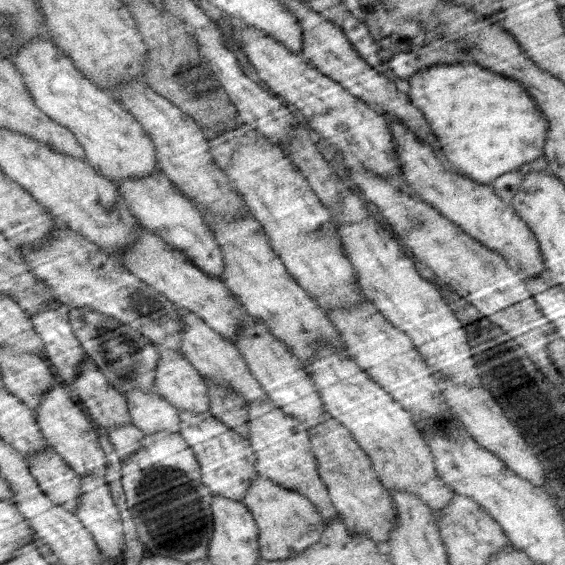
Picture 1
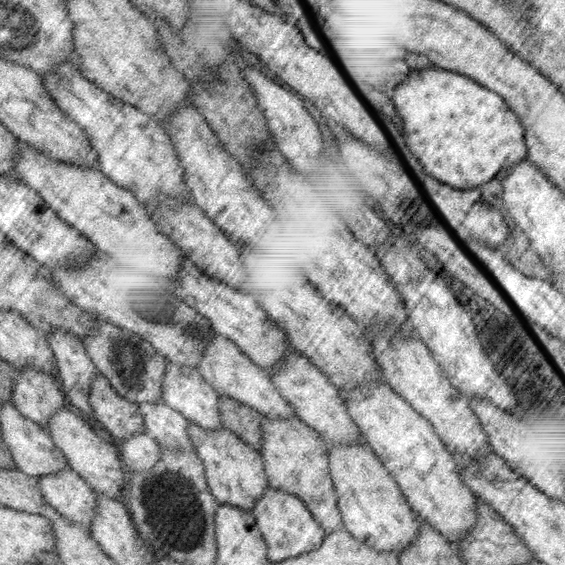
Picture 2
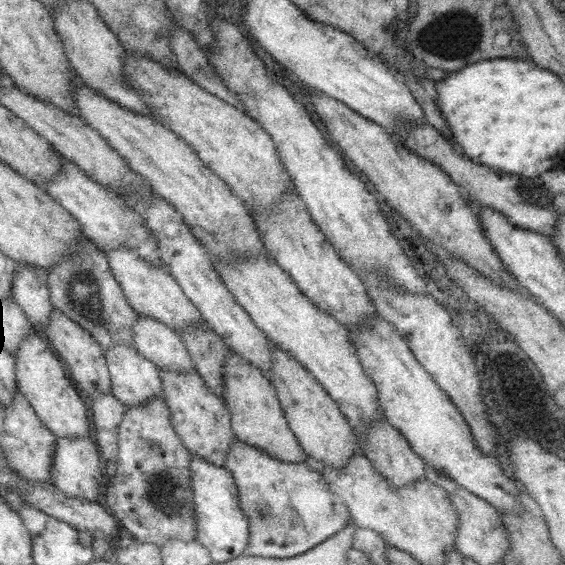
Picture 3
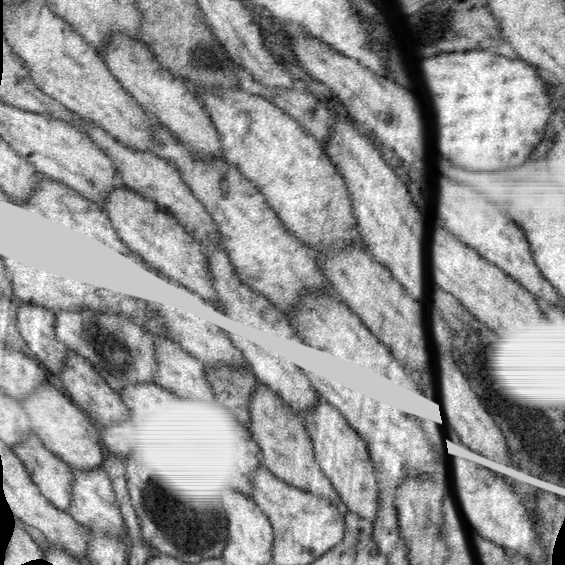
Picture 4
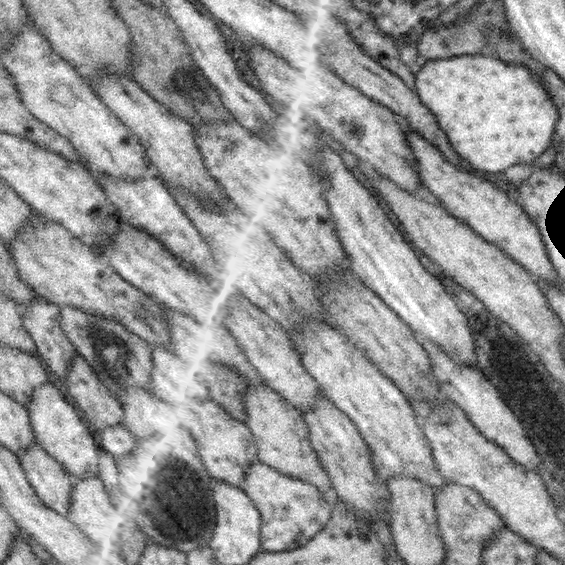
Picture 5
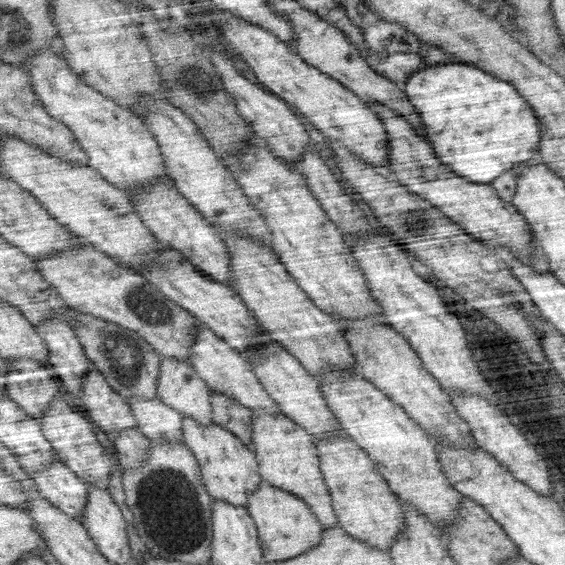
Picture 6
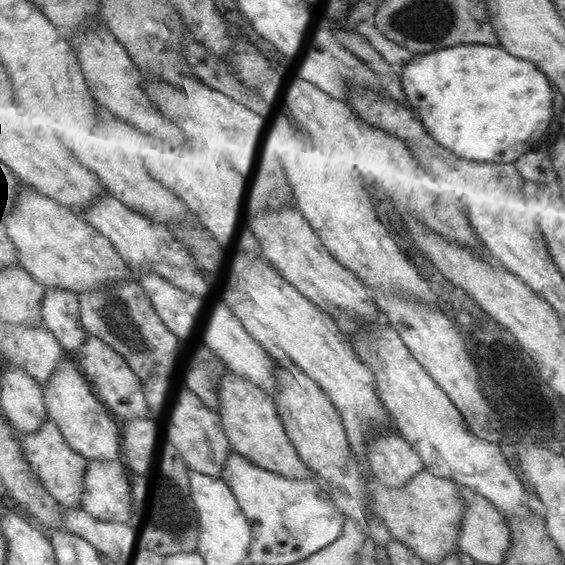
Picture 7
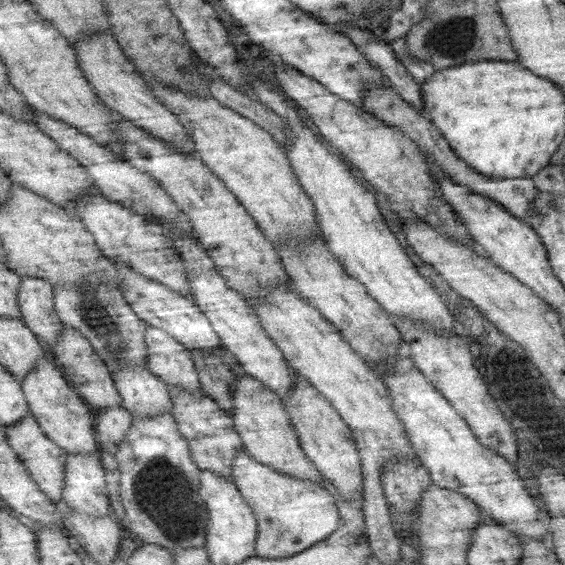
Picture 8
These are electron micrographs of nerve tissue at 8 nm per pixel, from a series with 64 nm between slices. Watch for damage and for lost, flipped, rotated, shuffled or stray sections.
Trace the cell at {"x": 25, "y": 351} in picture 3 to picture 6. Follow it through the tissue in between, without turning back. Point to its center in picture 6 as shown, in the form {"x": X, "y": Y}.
{"x": 74, "y": 437}

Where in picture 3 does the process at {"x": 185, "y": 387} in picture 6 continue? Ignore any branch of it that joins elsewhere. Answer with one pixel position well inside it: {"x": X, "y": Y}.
{"x": 163, "y": 345}

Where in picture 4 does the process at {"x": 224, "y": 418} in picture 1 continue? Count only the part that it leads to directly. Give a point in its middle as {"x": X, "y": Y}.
{"x": 234, "y": 386}

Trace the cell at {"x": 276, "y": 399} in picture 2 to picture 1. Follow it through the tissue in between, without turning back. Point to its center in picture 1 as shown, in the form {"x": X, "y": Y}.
{"x": 221, "y": 363}

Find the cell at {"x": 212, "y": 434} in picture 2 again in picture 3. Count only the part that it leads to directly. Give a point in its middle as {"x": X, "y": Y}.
{"x": 204, "y": 421}

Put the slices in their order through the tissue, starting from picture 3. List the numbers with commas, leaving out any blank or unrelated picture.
3, 7, 8, 4, 5, 1, 6, 2

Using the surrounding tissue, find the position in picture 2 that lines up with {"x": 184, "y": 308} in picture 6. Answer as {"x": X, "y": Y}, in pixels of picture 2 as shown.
{"x": 187, "y": 306}

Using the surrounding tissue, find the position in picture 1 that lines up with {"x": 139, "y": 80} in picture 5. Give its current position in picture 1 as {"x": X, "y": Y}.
{"x": 142, "y": 72}

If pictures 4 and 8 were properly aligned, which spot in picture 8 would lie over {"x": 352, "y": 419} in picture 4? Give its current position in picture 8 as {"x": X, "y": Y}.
{"x": 341, "y": 411}

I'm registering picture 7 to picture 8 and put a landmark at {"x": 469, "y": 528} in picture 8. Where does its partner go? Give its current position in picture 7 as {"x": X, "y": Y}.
{"x": 464, "y": 518}

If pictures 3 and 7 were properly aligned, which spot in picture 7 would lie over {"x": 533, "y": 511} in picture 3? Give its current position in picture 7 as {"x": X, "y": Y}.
{"x": 530, "y": 501}

